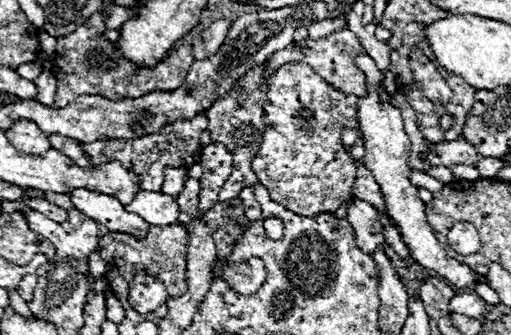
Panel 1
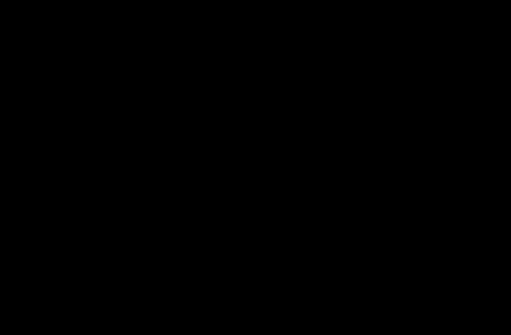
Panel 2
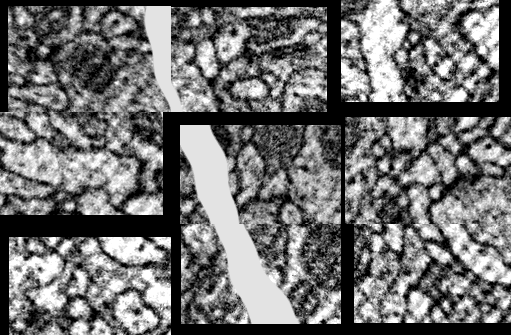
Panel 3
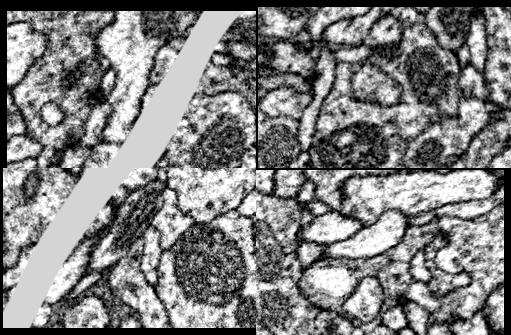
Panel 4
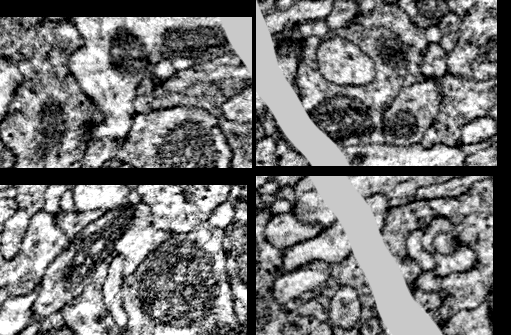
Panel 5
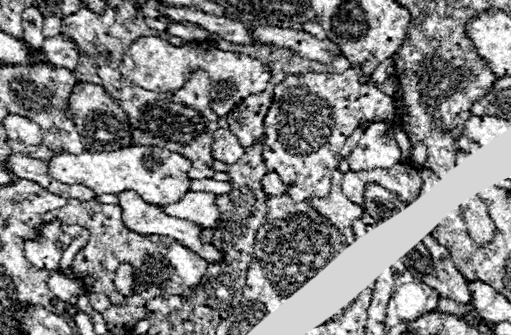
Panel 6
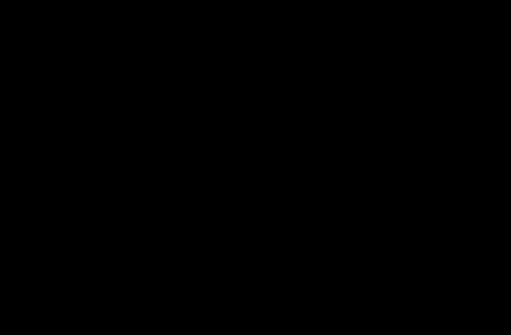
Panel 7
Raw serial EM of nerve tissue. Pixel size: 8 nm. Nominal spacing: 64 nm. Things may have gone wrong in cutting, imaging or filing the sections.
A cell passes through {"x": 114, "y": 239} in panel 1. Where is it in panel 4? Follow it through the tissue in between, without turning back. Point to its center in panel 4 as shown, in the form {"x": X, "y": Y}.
{"x": 327, "y": 281}

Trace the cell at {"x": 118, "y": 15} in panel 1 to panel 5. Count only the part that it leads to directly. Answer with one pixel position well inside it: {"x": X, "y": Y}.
{"x": 344, "y": 11}

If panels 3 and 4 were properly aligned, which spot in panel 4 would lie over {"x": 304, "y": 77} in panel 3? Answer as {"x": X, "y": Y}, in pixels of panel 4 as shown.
{"x": 235, "y": 97}

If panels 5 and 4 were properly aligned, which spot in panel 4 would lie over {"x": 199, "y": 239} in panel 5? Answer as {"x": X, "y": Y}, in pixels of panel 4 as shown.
{"x": 223, "y": 227}

